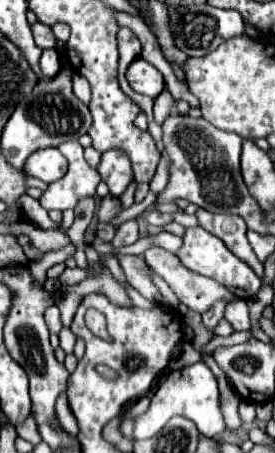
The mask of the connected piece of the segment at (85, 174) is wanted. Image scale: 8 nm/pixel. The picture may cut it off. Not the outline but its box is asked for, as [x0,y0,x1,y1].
[40,142,102,210]

